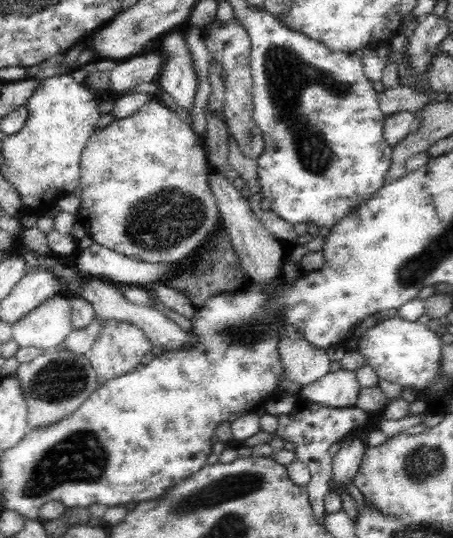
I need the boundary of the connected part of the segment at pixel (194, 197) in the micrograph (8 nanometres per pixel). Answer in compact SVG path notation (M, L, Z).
M153 97L133 115L116 118L88 138L80 159L78 223L94 242L119 254L143 262L179 262L195 254L222 226L216 198L211 193L212 170L202 138L193 130L192 122L181 121L160 98Z

